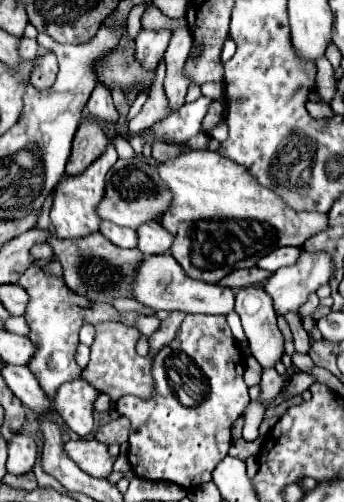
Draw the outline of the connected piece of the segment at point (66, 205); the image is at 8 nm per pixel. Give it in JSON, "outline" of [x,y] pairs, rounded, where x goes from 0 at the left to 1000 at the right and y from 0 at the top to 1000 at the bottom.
{"outline":[[[320,283],[314,299],[279,323],[267,323],[267,331],[256,331],[250,343],[238,343],[227,351],[192,351],[192,359],[180,359],[163,371],[157,402],[151,402],[151,418],[145,418],[145,438],[157,450],[163,474],[244,474],[244,470],[291,458],[291,430],[279,426],[279,410],[302,394],[308,343],[331,331],[337,319],[343,319],[343,311],[337,311],[331,287]]]}

